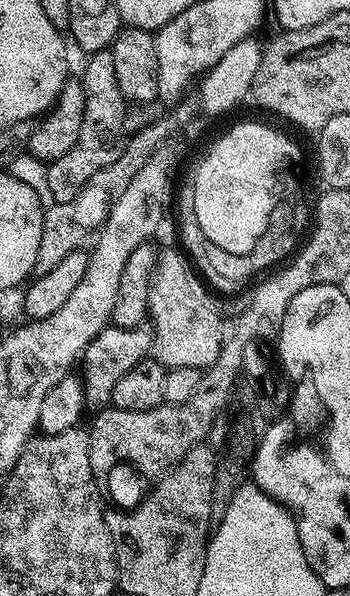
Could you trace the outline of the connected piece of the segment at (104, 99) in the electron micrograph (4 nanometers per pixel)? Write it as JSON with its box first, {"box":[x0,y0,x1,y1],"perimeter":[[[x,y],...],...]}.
{"box":[46,50,129,203],"perimeter":[[[110,50],[92,51],[86,59],[87,64],[81,72],[85,89],[85,117],[81,117],[81,133],[77,133],[77,141],[73,149],[65,153],[65,157],[57,157],[46,164],[49,193],[53,193],[55,203],[73,201],[73,197],[81,193],[93,173],[101,173],[105,165],[113,165],[113,161],[117,161],[123,152],[123,122],[129,104],[121,93],[121,85],[117,85],[117,69],[113,66],[113,57]]]}

